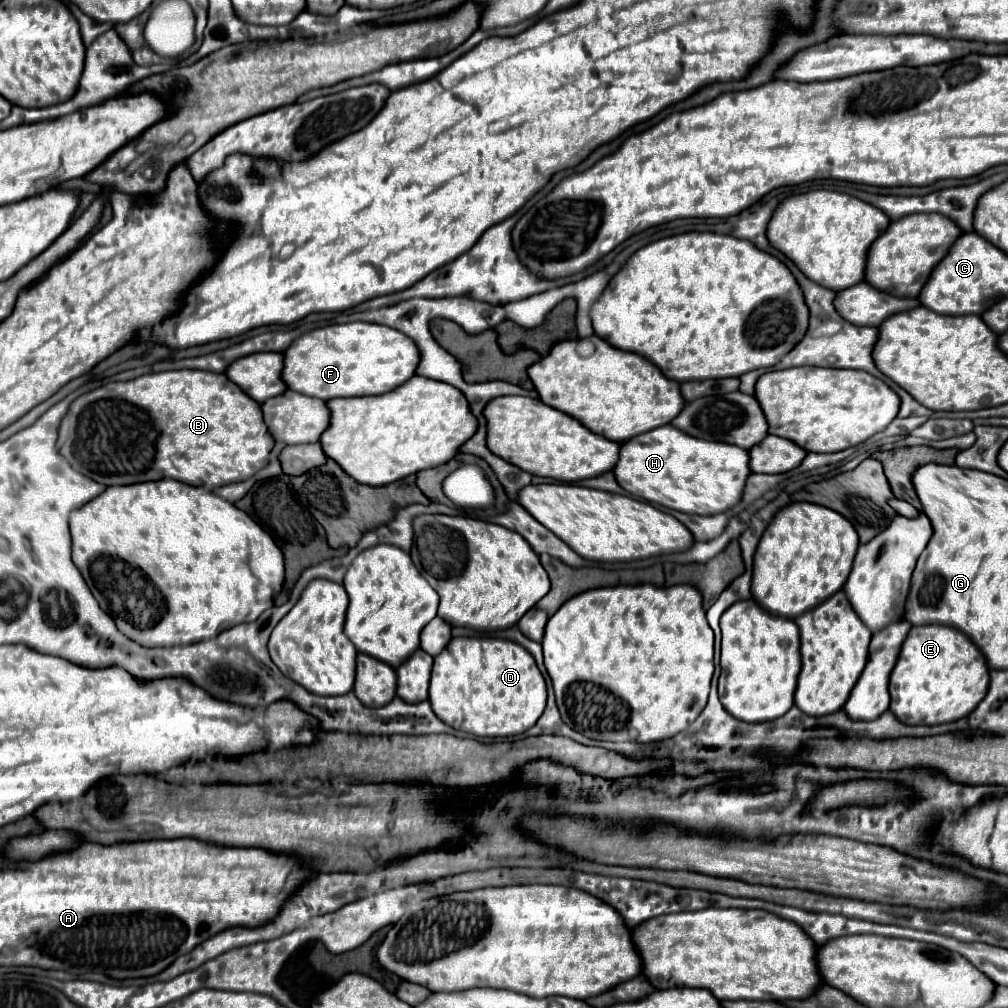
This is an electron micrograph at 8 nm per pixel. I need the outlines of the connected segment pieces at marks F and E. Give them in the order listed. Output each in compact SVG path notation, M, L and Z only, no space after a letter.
M369 322L333 324L303 334L285 350L283 378L289 390L297 390L301 394L309 394L321 400L333 400L341 396L375 396L375 394L391 392L399 388L399 384L413 378L419 358L421 354L417 352L417 344L413 344L413 340L409 340L409 336L401 334L399 330L385 328L379 324L369 324Z
M913 626L891 672L889 710L903 724L945 724L965 718L985 698L989 668L979 648L957 628Z

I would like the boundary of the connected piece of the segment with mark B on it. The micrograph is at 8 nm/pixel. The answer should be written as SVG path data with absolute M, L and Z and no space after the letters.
M173 370L145 374L129 382L109 382L79 396L61 422L57 446L75 470L105 486L173 478L215 490L231 482L243 482L263 470L269 464L275 440L265 428L265 420L261 420L261 404L227 380L225 374Z

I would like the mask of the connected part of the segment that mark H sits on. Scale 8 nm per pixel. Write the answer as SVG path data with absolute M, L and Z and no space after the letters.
M667 424L623 442L613 472L617 482L637 498L687 514L711 516L733 508L741 500L751 468L745 448L697 440Z

